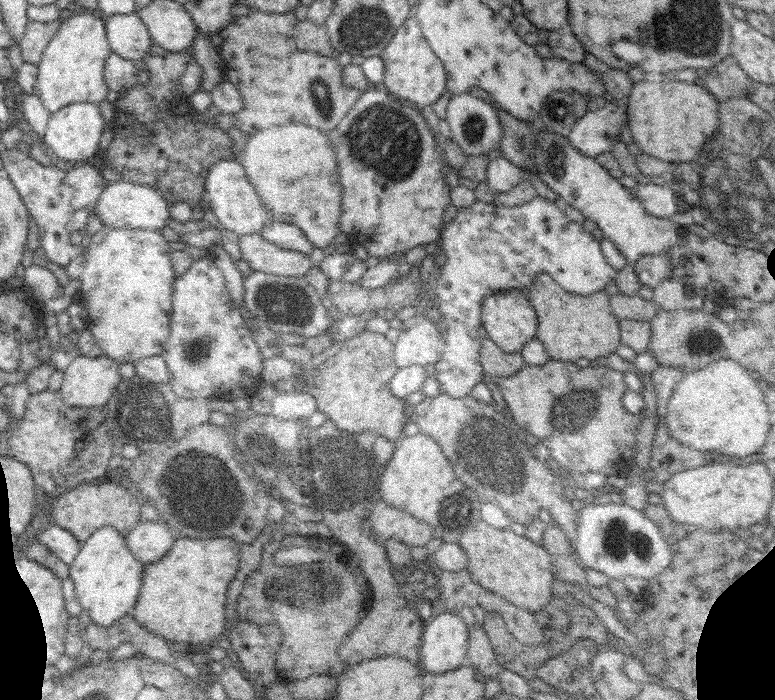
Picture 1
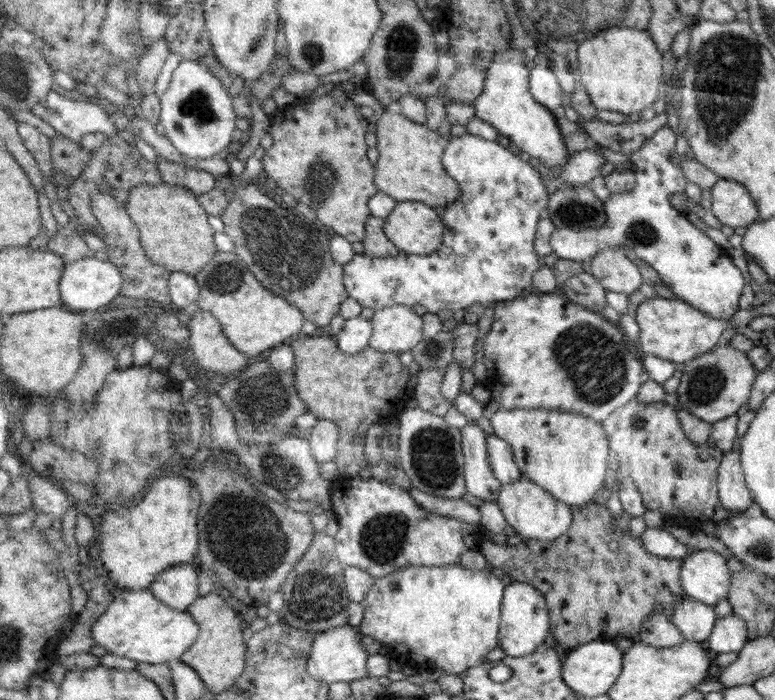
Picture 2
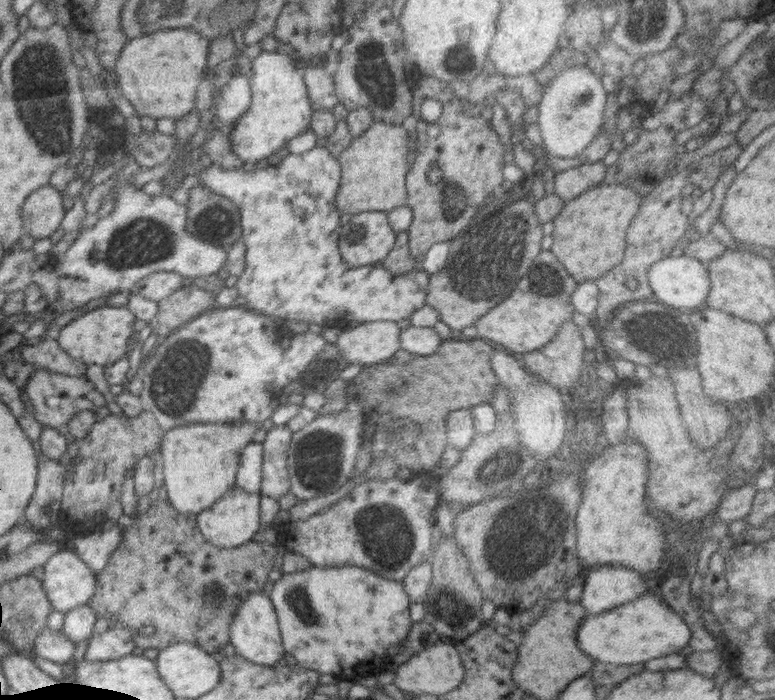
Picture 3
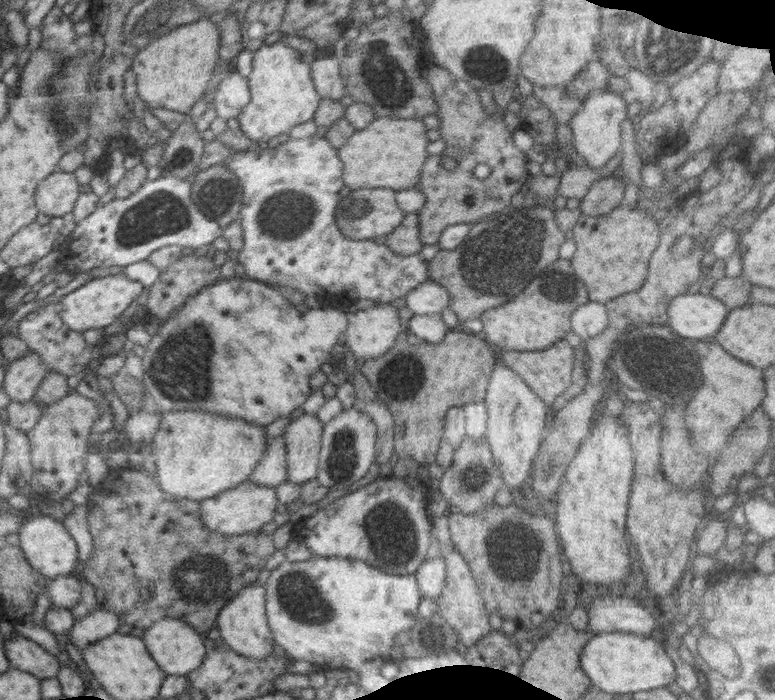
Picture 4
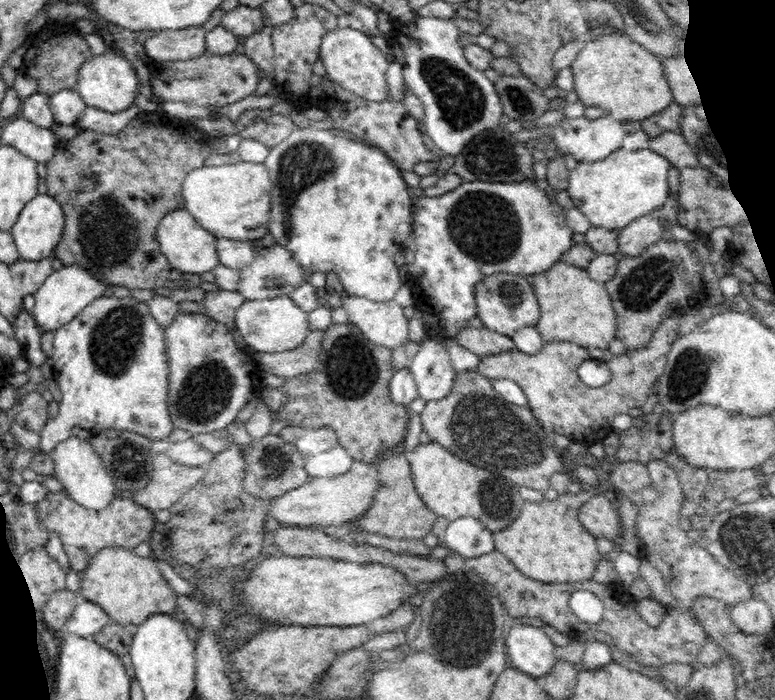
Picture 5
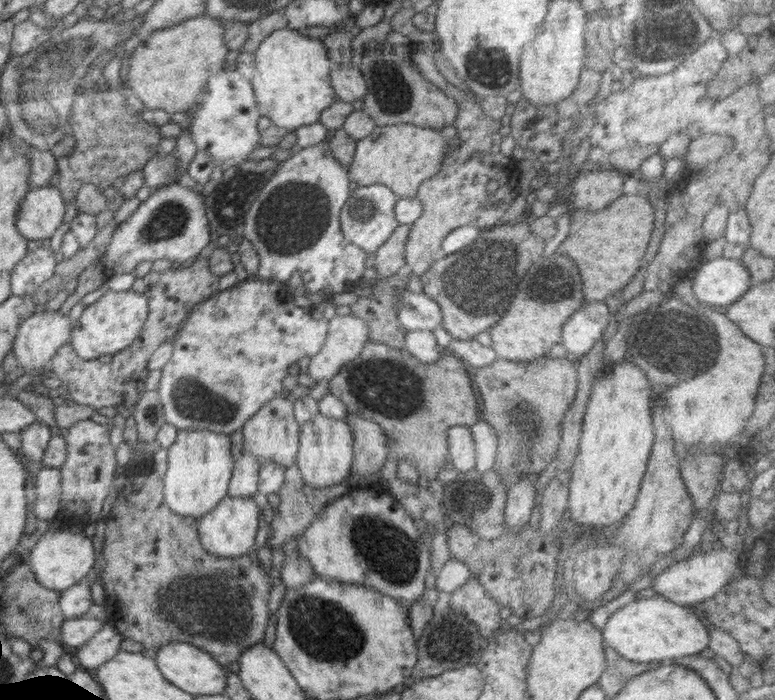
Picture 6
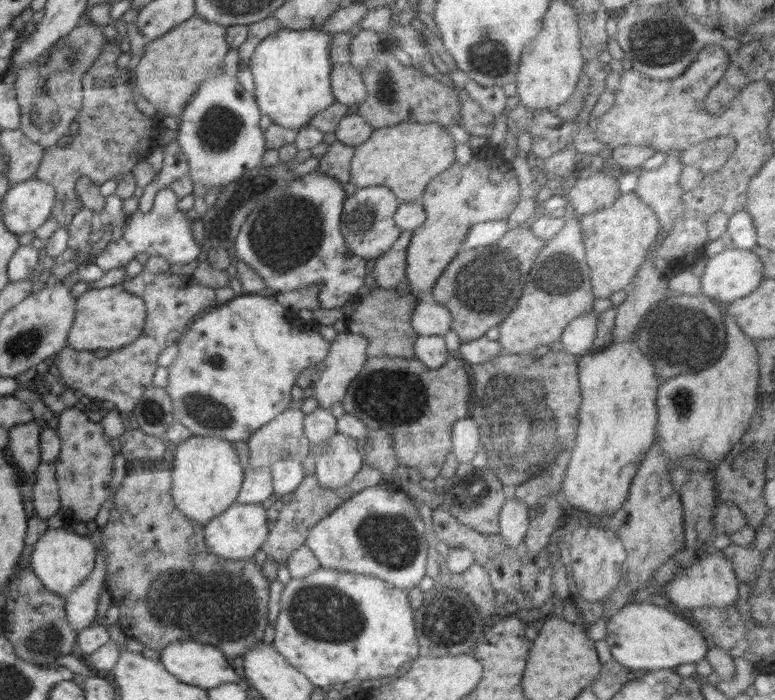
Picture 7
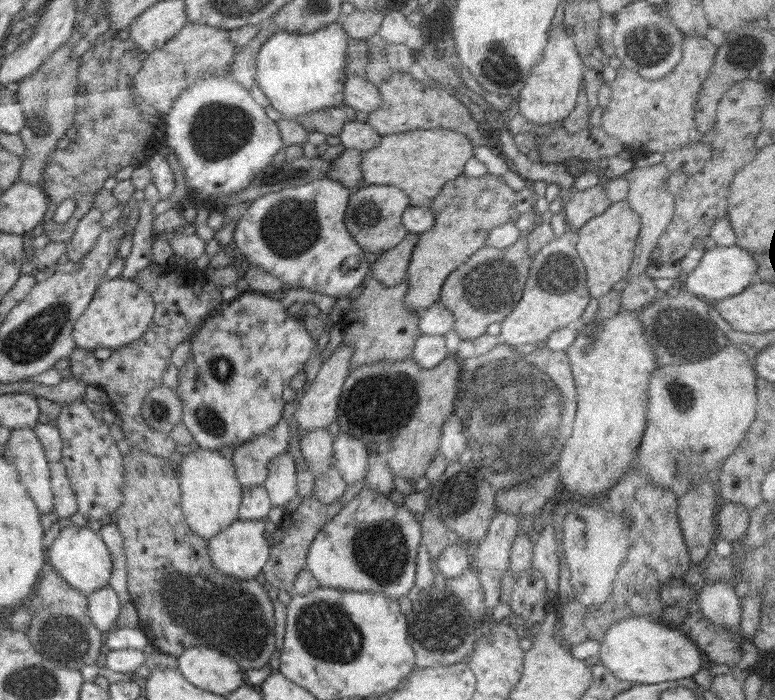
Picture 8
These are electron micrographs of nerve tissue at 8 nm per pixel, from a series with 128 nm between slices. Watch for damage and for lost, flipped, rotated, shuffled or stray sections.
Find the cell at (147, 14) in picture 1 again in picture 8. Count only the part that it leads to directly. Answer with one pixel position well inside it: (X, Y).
(83, 558)

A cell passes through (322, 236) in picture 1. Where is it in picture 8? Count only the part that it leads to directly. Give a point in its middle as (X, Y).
(211, 491)

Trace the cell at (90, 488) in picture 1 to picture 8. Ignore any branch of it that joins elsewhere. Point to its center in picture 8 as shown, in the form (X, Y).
(553, 679)

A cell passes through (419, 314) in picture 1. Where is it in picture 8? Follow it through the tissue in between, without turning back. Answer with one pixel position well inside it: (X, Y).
(318, 407)

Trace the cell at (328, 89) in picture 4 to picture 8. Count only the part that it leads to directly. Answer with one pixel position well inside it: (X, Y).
(361, 95)

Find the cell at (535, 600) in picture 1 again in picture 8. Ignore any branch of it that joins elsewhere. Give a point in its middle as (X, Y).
(607, 245)

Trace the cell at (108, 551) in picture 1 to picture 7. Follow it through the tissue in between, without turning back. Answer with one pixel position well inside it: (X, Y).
(648, 636)

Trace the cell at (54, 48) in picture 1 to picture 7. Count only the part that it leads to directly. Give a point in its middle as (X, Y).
(149, 694)

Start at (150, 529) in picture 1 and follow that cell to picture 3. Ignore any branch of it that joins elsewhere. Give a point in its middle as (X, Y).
(607, 588)

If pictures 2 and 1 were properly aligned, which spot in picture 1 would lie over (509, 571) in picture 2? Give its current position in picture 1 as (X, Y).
(170, 222)

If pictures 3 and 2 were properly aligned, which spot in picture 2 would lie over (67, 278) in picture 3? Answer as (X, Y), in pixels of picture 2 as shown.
(706, 268)

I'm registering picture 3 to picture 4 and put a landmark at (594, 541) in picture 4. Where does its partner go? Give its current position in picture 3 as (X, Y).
(612, 522)

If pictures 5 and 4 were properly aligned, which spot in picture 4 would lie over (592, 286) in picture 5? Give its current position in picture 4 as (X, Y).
(375, 132)

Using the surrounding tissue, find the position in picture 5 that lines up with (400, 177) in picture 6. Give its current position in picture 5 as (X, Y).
(557, 325)

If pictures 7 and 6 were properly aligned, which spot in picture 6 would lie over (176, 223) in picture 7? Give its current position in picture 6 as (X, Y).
(182, 219)

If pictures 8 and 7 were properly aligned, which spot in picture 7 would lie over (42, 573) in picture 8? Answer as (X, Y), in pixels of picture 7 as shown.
(22, 577)

